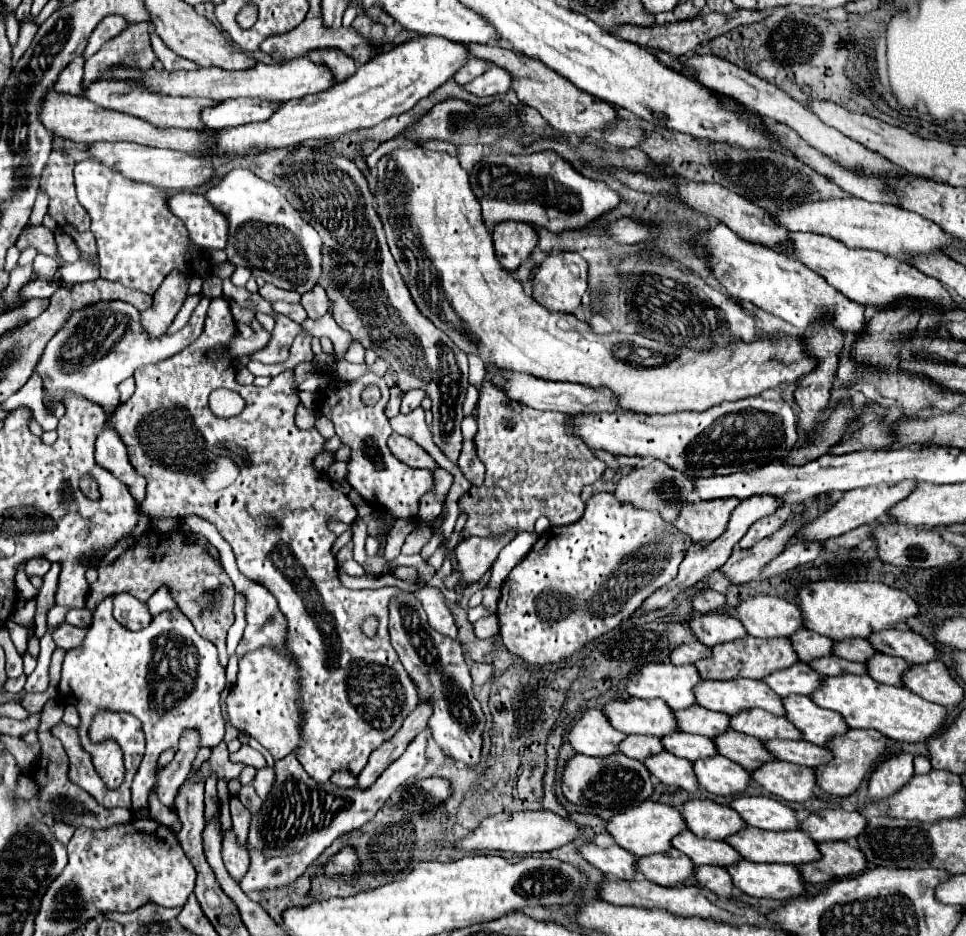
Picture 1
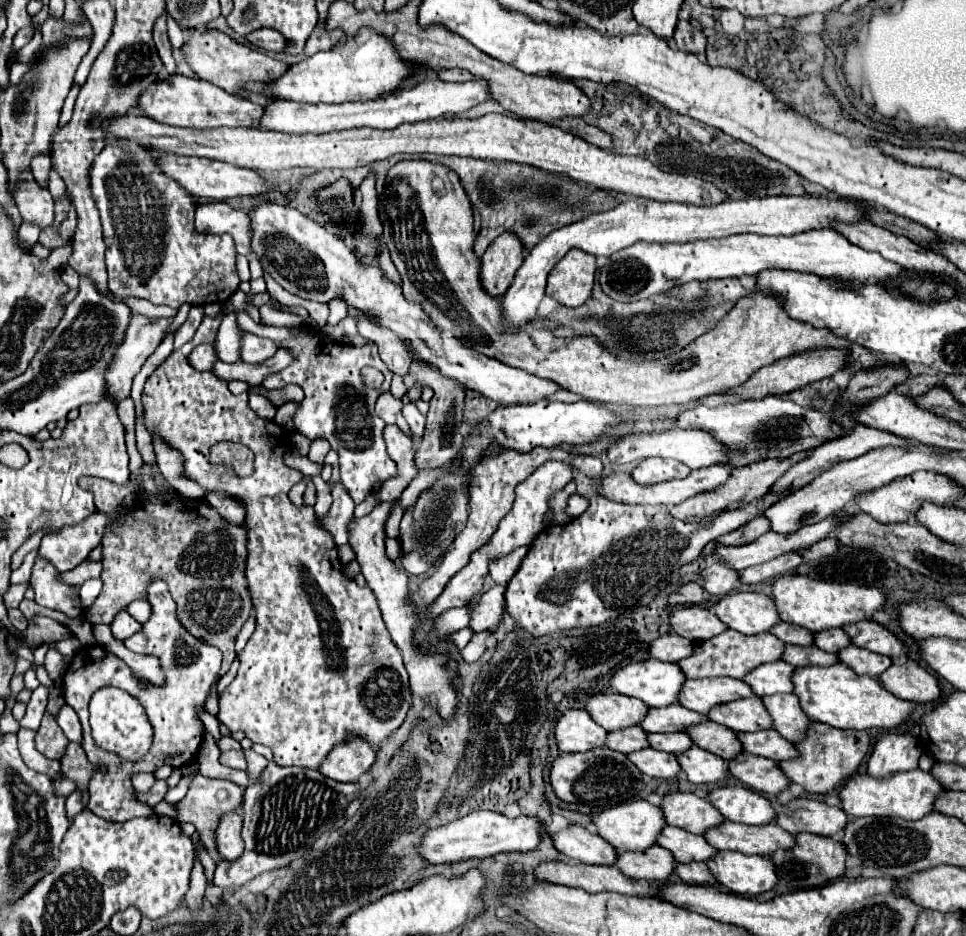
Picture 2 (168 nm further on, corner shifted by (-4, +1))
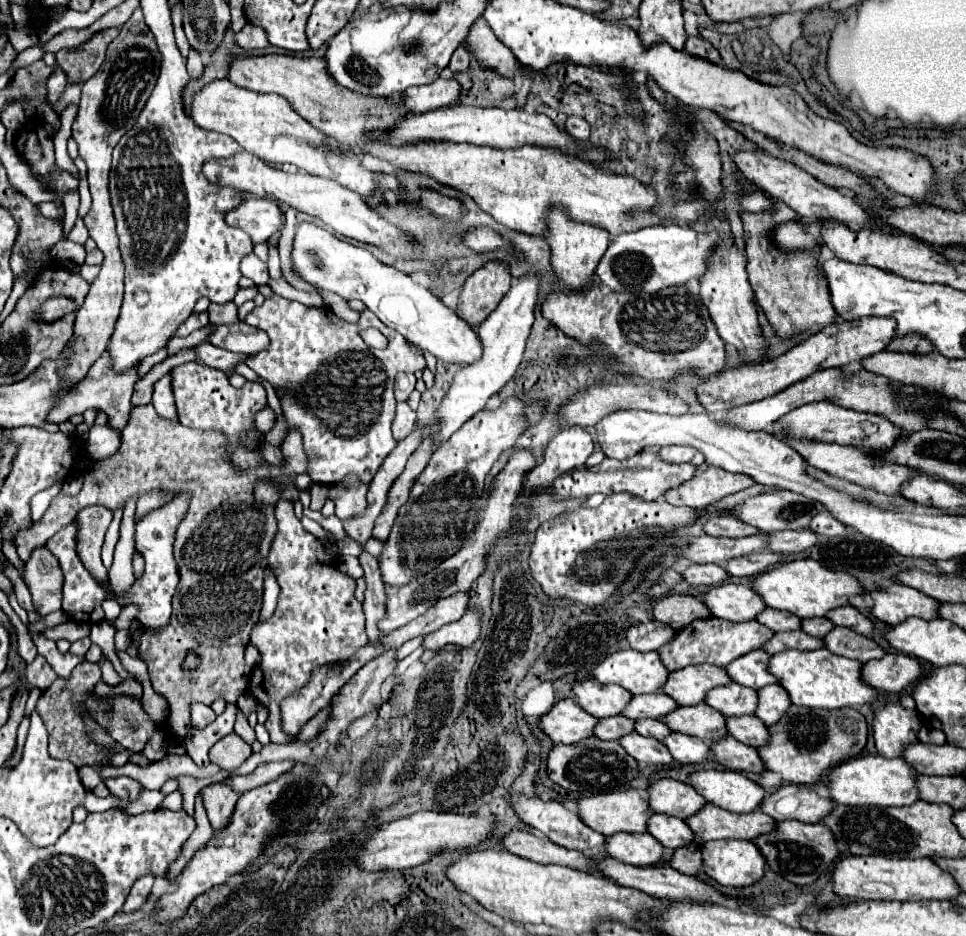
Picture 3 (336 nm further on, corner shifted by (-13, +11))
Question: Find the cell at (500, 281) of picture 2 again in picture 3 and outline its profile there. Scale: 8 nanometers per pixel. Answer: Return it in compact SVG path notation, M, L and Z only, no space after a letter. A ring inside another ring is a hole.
M492 260L478 268L464 284L460 292L458 316L470 322L470 326L480 324L498 306L504 294L510 290L512 274L504 260Z

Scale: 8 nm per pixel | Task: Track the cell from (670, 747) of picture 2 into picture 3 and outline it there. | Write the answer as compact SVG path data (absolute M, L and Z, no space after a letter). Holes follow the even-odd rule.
M640 720L640 722L636 722L636 732L640 736L650 736L650 738L656 738L656 740L664 740L666 736L672 734L672 730L664 722L656 722L656 720Z

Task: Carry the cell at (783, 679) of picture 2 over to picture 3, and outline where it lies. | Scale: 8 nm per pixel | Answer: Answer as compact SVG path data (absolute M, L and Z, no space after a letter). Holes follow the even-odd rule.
M756 650L752 654L746 654L744 658L738 658L736 662L732 662L732 666L726 666L728 676L742 684L742 686L750 686L754 690L760 690L768 684L776 684L776 676L768 670L768 662L770 662L770 654L764 650Z

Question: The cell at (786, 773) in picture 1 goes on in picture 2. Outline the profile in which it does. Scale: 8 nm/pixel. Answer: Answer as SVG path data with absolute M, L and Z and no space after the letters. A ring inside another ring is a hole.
M747 752L735 756L735 760L727 762L729 772L745 786L761 792L777 796L781 790L789 786L789 780L779 770L779 766L769 758L759 758Z

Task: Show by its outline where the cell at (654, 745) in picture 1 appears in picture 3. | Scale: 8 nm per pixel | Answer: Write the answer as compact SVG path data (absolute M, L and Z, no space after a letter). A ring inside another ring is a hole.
M612 716L612 718L604 718L598 722L596 730L594 730L594 736L600 738L600 740L620 740L634 730L634 720L632 718L626 718L626 716Z

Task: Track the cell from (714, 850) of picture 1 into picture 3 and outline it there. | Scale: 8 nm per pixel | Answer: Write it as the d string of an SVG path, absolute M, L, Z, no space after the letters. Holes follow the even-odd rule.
M654 814L648 822L648 832L672 850L694 842L694 832L688 828L688 824L668 814Z

